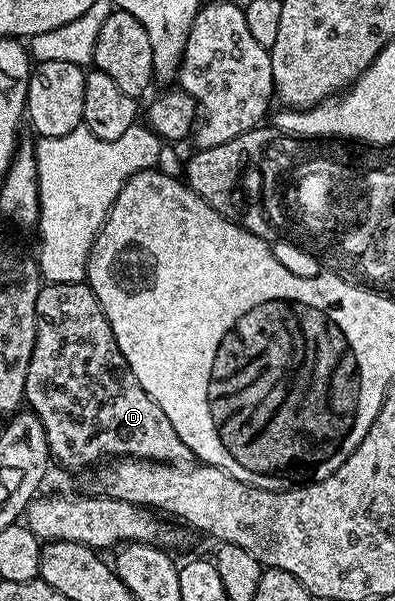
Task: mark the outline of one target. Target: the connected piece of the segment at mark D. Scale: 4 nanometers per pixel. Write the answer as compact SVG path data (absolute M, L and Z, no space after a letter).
M86 282L40 286L35 302L35 344L23 394L26 406L44 426L50 454L67 467L98 464L108 457L156 461L188 458L187 446L177 437L177 429L169 425L169 417L133 377L133 369L129 369Z

